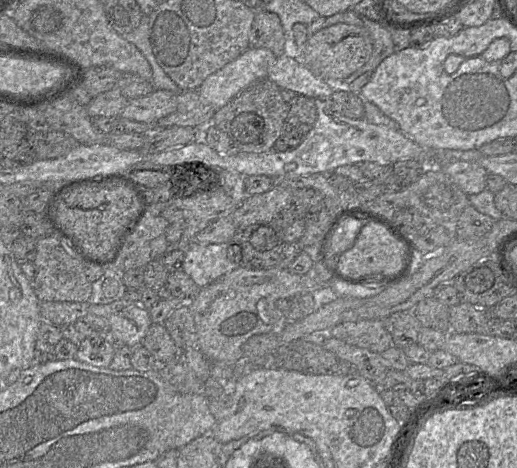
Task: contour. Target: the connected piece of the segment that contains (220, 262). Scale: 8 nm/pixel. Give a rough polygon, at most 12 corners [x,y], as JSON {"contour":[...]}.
{"contour":[[229,243],[185,249],[183,272],[203,288],[242,267]]}

